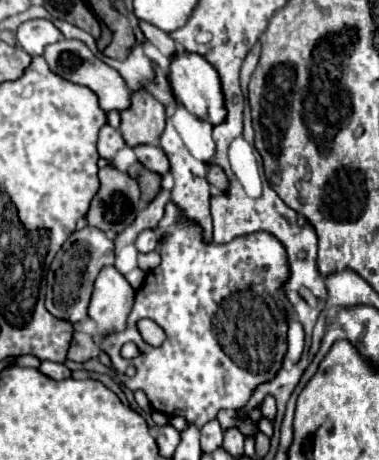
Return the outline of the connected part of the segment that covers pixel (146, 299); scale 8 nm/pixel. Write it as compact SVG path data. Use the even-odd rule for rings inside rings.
M173 202L165 206L165 216L157 230L159 236L163 236L157 248L161 264L147 272L141 288L137 290L125 330L111 332L97 342L111 358L113 370L129 390L143 390L157 412L163 412L169 418L185 416L191 424L201 428L209 420L217 418L217 412L223 408L243 408L255 392L255 386L275 378L283 366L283 358L287 354L287 298L283 292L283 286L289 280L287 250L269 232L239 236L227 244L203 242L203 228L197 222L191 222ZM255 270L261 270L259 278L253 276ZM141 318L149 318L165 330L167 338L161 346L149 346L141 338L137 330L137 322ZM125 342L135 342L143 354L133 360L125 360L121 356L121 346ZM131 364L137 368L133 378L125 376L125 368Z

